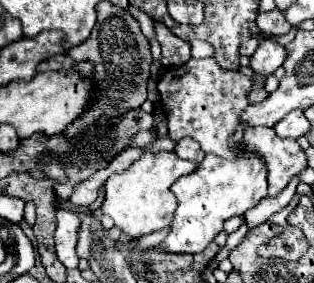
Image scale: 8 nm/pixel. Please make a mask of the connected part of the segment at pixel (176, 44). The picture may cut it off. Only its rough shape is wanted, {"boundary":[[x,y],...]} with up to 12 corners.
{"boundary":[[155,24],[163,66],[183,66],[191,58],[189,42],[163,24]]}

